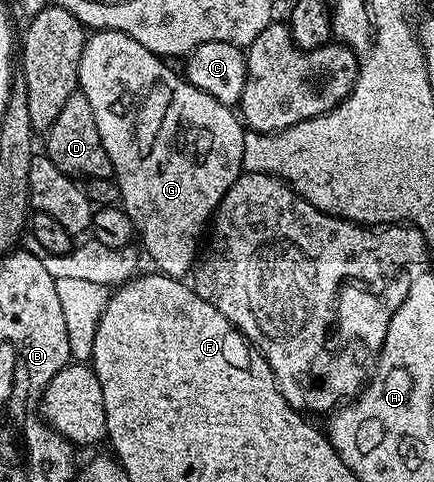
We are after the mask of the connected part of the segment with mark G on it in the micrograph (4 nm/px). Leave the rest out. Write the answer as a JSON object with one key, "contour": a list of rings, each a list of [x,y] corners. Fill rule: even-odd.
{"contour":[[[95,30],[87,37],[84,50],[78,61],[78,90],[88,100],[88,105],[92,107],[92,120],[96,120],[96,132],[100,132],[104,152],[108,152],[108,160],[114,166],[113,177],[118,183],[120,206],[131,220],[133,229],[136,231],[137,241],[140,243],[145,257],[147,259],[150,257],[158,265],[155,267],[161,273],[170,278],[182,280],[191,273],[192,267],[199,257],[200,242],[198,246],[198,237],[202,234],[202,228],[205,224],[207,227],[208,221],[222,203],[228,188],[232,188],[232,184],[237,180],[239,174],[243,173],[242,156],[247,131],[244,129],[239,115],[231,107],[220,104],[220,100],[208,96],[208,92],[200,92],[200,88],[187,82],[179,71],[177,74],[169,65],[173,66],[169,61],[163,60],[148,48],[144,48],[144,44],[140,44],[140,40],[132,40],[130,34],[125,34],[119,30]]]}

